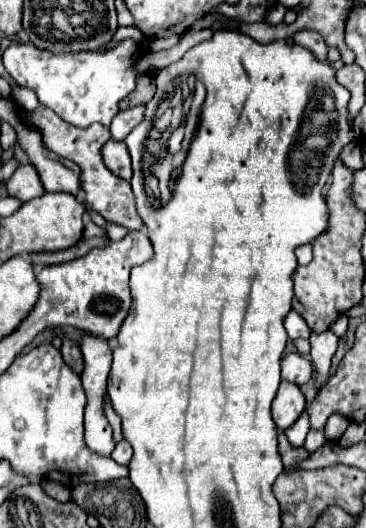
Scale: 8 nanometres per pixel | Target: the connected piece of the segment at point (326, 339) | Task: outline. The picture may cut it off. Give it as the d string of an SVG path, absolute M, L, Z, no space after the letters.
M327 329L323 333L311 333L309 343L311 343L311 361L315 367L315 391L319 391L327 379L329 379L329 367L331 359L337 351L337 341L339 337Z

